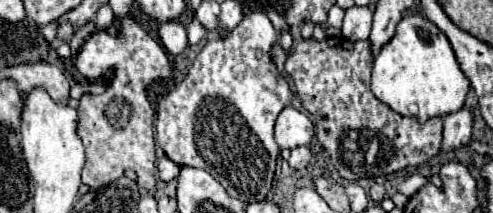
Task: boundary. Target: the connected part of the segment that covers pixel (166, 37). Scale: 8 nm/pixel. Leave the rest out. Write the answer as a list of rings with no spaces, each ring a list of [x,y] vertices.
[[[168,21],[168,23],[162,23],[160,29],[158,29],[158,35],[160,35],[160,41],[162,45],[166,47],[166,51],[170,55],[178,55],[186,49],[188,45],[188,37],[186,37],[186,27],[176,23],[176,21]]]

